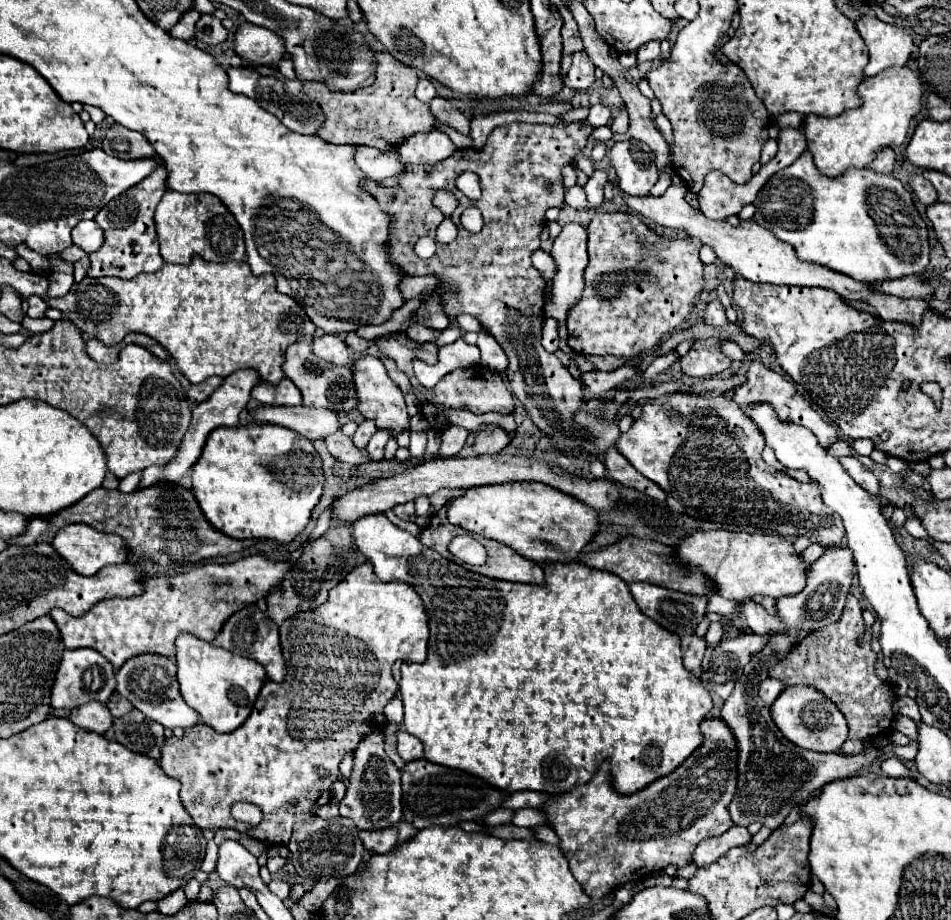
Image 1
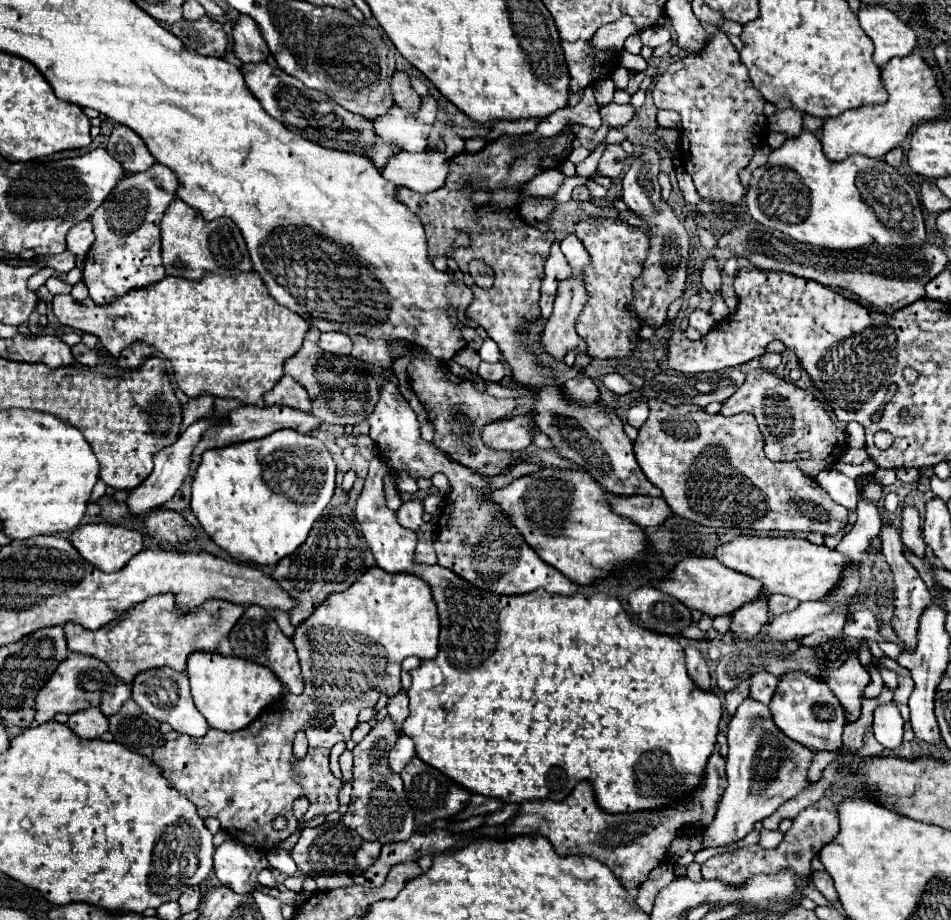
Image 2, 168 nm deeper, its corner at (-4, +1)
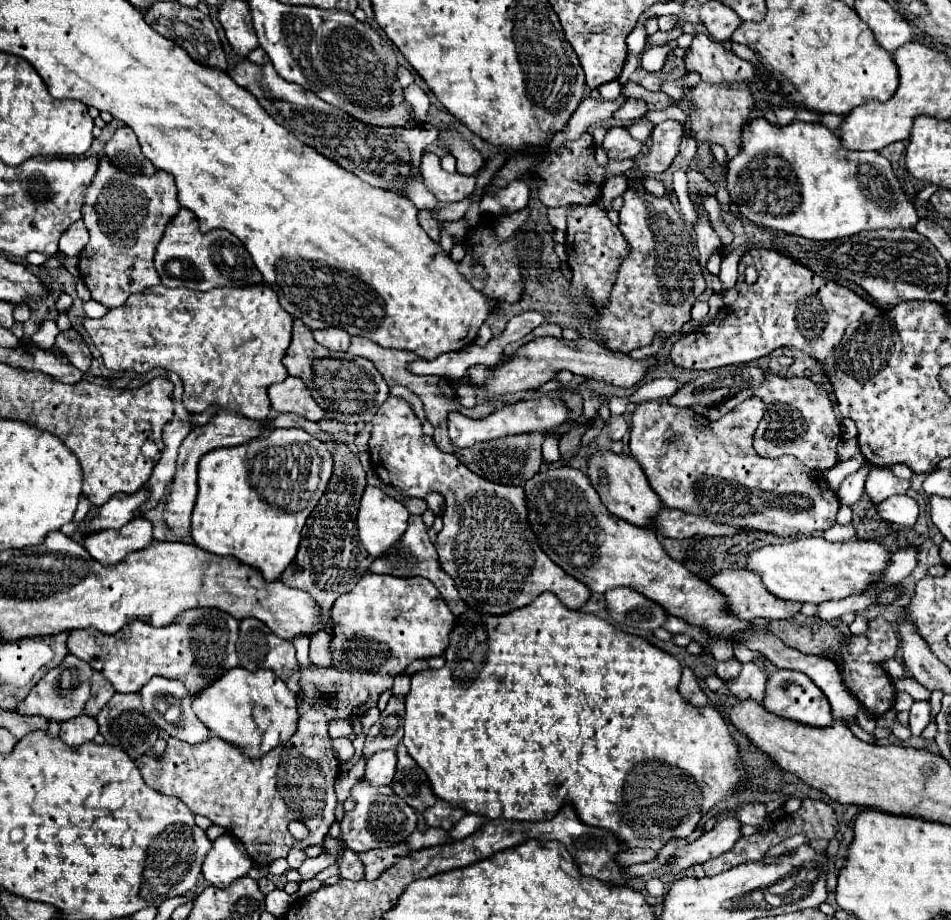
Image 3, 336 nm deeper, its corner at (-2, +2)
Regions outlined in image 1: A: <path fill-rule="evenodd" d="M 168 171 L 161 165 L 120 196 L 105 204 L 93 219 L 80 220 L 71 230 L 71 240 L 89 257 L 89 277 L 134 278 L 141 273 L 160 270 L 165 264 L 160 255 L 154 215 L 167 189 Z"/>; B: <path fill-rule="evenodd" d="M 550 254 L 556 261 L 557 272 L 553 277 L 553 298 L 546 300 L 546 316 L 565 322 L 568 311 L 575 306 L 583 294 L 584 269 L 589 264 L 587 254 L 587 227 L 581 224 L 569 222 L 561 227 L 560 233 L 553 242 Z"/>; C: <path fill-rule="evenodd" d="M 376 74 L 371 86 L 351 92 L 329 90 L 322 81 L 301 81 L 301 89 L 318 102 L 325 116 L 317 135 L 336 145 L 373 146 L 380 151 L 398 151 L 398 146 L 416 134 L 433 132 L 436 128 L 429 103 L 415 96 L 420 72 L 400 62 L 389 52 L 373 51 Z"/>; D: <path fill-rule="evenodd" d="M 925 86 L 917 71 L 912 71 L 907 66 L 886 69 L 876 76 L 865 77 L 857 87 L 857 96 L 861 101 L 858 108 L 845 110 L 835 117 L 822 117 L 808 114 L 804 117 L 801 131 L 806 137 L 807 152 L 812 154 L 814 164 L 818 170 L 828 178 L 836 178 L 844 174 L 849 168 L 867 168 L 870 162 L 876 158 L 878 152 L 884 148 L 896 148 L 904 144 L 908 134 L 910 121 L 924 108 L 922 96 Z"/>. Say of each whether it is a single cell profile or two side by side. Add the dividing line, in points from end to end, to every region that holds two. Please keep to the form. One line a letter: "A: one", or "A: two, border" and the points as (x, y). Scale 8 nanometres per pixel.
A: two, border (92, 219), (103, 232), (103, 241), (87, 255)
B: one
C: one
D: one

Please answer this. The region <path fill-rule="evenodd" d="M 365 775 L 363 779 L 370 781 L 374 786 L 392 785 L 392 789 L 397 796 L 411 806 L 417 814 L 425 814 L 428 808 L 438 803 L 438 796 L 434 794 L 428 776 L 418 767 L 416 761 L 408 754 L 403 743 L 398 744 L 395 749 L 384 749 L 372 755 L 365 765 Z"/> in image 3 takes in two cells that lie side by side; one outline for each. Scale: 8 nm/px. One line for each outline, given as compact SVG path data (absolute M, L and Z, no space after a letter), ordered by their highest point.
M403 743L395 748L398 763L394 779L391 782L392 789L397 796L411 806L417 814L425 814L428 808L438 803L438 796L434 794L428 776L418 767L416 761L408 754Z
M395 749L376 752L366 762L363 779L367 779L374 786L391 785L397 763L398 757Z

